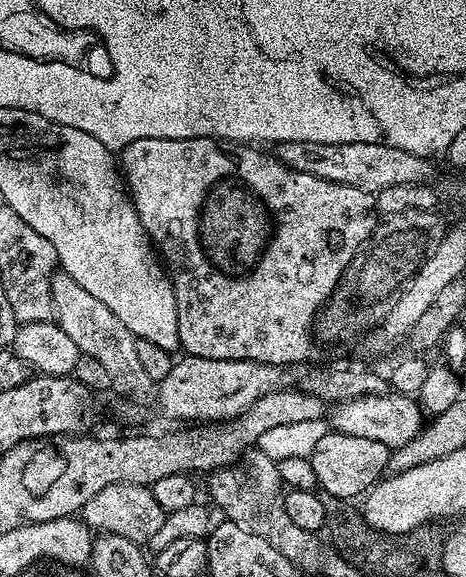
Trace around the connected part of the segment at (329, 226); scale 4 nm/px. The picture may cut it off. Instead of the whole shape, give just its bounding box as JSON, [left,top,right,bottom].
[117,138,377,366]

